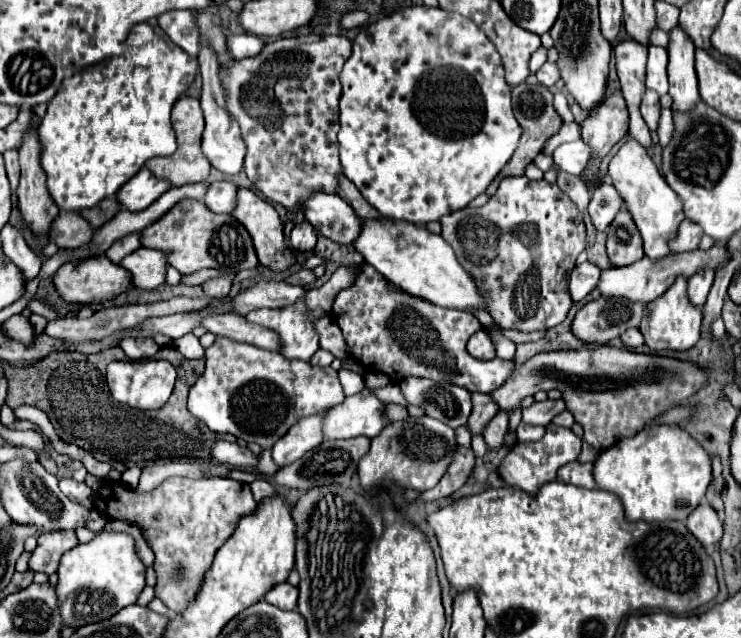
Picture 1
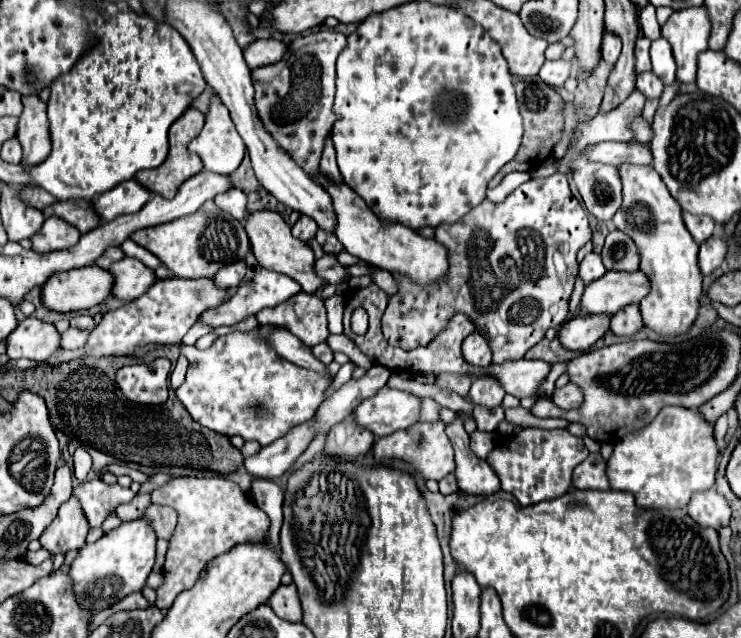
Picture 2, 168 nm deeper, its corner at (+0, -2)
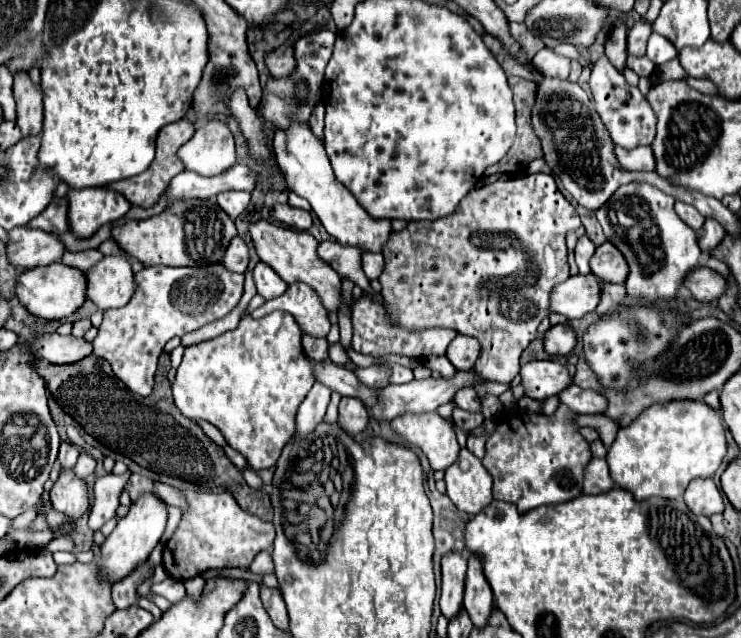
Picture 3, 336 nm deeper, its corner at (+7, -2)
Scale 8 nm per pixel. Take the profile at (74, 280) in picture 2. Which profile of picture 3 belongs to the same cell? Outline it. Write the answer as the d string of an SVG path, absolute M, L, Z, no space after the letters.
M53 263L47 267L33 267L23 271L17 277L15 293L21 305L35 317L41 319L65 319L75 313L85 303L85 275L75 267L67 267L63 263Z

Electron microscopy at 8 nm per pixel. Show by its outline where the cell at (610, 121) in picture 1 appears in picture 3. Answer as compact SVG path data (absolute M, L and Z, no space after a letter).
M619 21L615 25L615 29L613 29L613 33L605 45L605 55L609 57L613 67L623 71L625 59L627 59L627 27L625 27L625 23Z

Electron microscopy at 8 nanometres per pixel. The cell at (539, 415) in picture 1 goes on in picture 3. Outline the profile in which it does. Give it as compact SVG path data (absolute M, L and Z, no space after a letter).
M569 385L561 395L561 403L577 411L579 415L601 415L605 413L607 399L599 391L593 389L581 389L577 385Z

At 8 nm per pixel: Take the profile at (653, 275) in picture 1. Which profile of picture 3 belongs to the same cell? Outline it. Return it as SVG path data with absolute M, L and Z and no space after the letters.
M593 273L573 275L551 291L549 309L553 313L565 315L567 319L579 319L585 313L595 311L599 295L601 295L601 281Z

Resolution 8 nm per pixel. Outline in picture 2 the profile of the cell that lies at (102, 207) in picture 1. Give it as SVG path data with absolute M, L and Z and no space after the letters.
M56 201L42 211L46 217L60 217L78 227L80 233L88 233L100 225L100 217L90 201Z

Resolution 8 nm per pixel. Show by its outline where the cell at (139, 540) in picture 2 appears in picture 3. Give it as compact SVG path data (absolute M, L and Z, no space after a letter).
M143 493L137 501L133 501L129 513L117 523L115 531L101 545L101 553L97 557L101 577L109 583L115 583L129 575L137 567L137 563L147 559L149 553L155 549L165 531L165 523L167 523L167 505L155 493Z

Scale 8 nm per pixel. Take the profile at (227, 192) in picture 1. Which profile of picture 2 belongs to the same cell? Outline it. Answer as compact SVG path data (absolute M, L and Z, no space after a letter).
M236 187L216 195L214 203L216 203L216 207L220 207L222 211L228 211L232 217L236 217L240 221L246 217L246 195Z

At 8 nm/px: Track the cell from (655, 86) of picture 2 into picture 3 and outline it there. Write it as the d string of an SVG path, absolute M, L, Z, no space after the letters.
M629 55L627 57L627 67L631 67L639 77L649 77L655 69L655 63L647 57L635 57L635 55Z

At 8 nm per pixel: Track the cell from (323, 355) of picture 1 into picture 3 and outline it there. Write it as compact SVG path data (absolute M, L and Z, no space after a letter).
M303 333L303 349L305 349L307 357L317 359L317 361L327 359L327 347L329 347L327 339L313 339L311 335Z

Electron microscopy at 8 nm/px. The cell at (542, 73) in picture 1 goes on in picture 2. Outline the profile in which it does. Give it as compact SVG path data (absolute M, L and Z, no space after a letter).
M546 61L540 69L540 79L550 87L562 87L570 77L570 63L564 61Z

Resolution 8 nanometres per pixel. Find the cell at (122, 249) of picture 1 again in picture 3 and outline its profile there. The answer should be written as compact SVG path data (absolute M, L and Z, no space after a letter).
M87 249L87 251L79 251L79 253L71 253L71 251L65 251L63 255L63 263L65 265L71 265L71 267L77 267L81 271L87 271L89 267L93 267L93 263L97 263L97 259L101 259L103 255L97 251L97 249Z

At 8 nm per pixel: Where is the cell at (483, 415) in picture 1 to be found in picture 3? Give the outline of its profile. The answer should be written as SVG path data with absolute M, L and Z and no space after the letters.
M535 173L473 189L457 207L455 215L433 223L409 223L403 231L393 231L383 247L385 269L379 277L387 311L393 323L405 329L449 327L461 335L479 339L481 355L475 371L489 381L511 383L519 373L521 351L535 339L537 325L551 313L549 293L569 277L565 235L581 225L575 207L557 189L547 173Z

